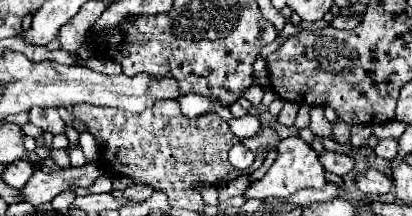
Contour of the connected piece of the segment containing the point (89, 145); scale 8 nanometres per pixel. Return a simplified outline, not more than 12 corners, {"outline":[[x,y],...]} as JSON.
{"outline":[[88,132],[79,144],[88,162],[99,159],[99,147]]}

